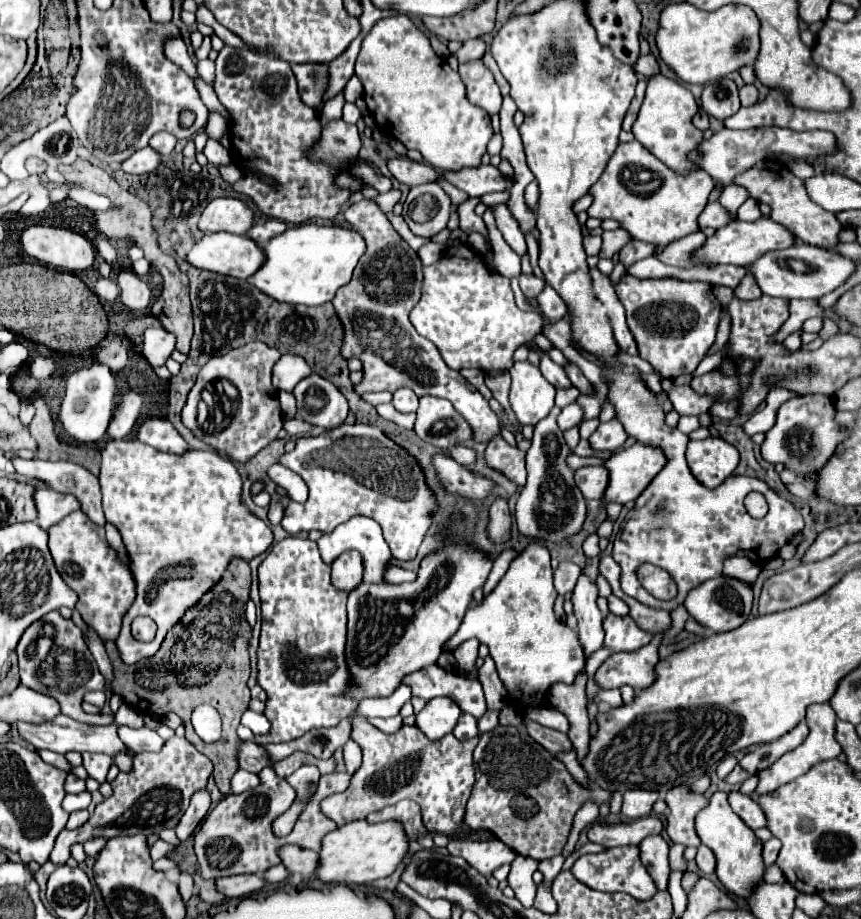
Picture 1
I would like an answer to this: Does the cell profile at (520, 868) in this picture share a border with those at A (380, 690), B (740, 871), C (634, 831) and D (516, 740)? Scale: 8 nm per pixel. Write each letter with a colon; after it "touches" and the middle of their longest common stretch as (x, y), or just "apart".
A: apart
B: apart
C: apart
D: touches (529, 857)

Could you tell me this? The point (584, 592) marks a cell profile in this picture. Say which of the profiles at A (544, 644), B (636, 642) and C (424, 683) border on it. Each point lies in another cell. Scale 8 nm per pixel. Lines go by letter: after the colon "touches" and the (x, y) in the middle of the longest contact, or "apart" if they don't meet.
A: touches (581, 645)
B: touches (603, 638)
C: apart

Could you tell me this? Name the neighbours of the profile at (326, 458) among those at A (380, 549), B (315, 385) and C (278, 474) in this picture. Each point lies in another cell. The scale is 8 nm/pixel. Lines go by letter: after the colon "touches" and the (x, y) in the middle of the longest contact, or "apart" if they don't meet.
A: touches (373, 519)
B: touches (335, 428)
C: touches (302, 480)

